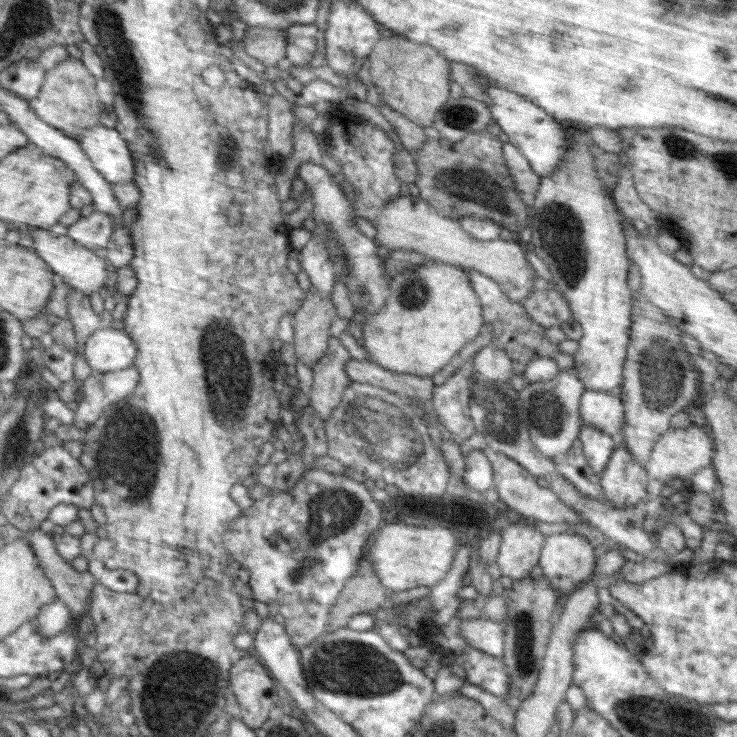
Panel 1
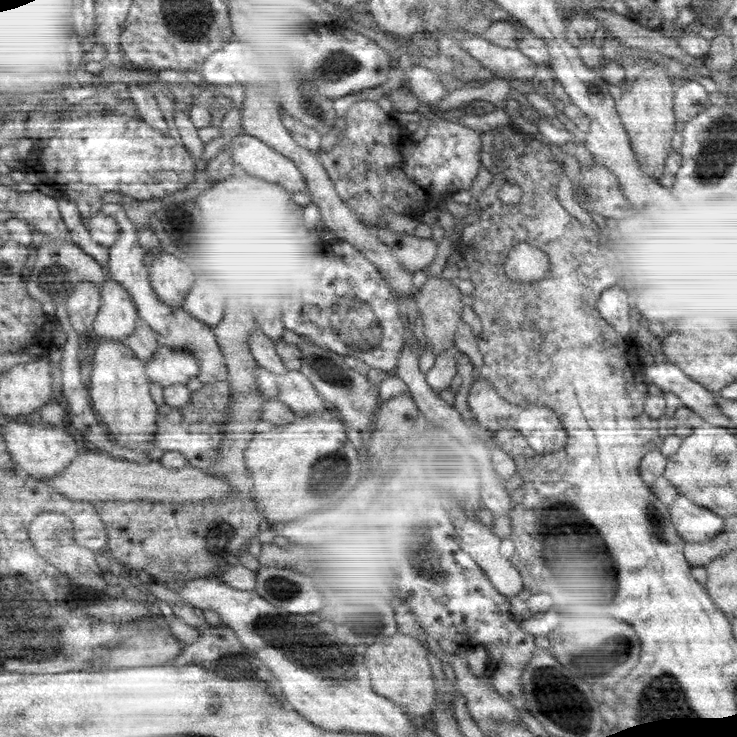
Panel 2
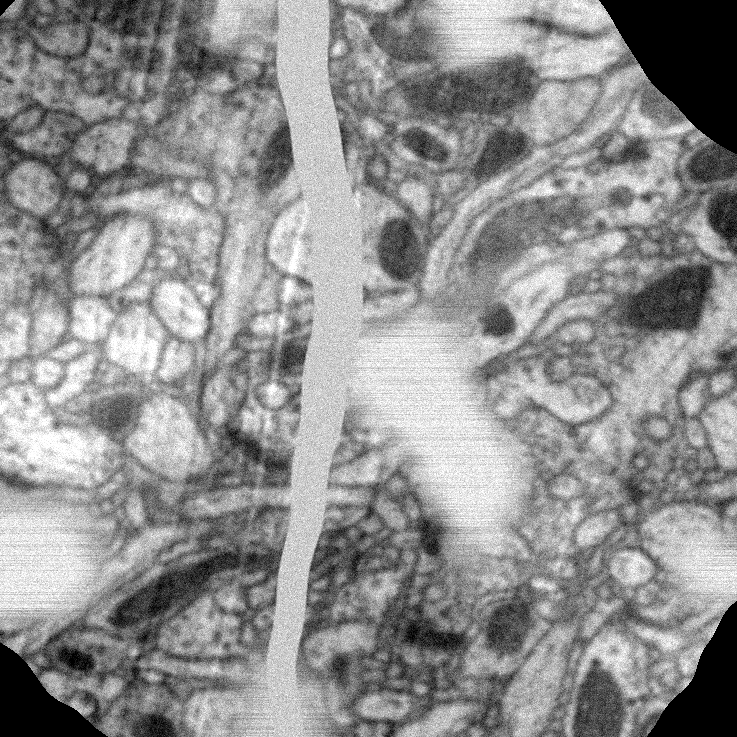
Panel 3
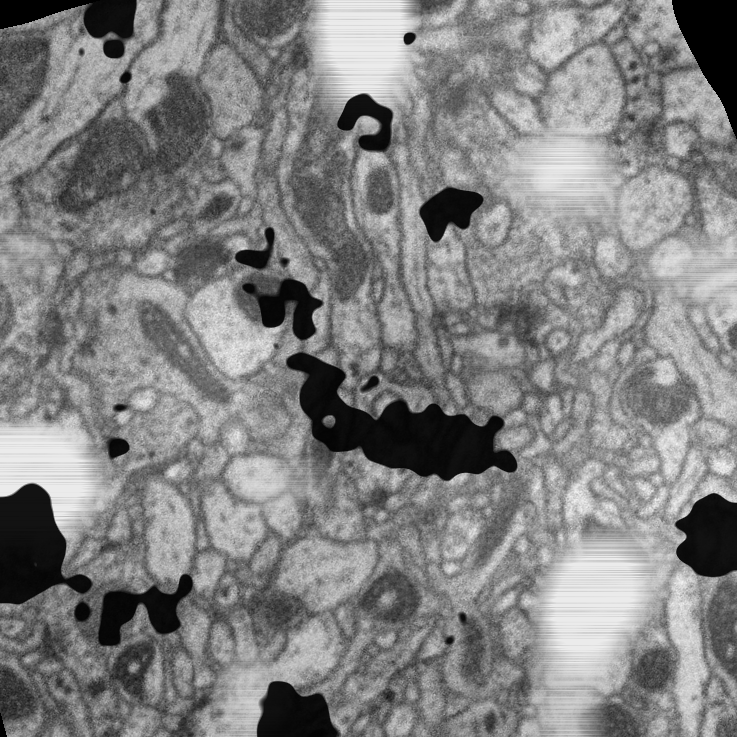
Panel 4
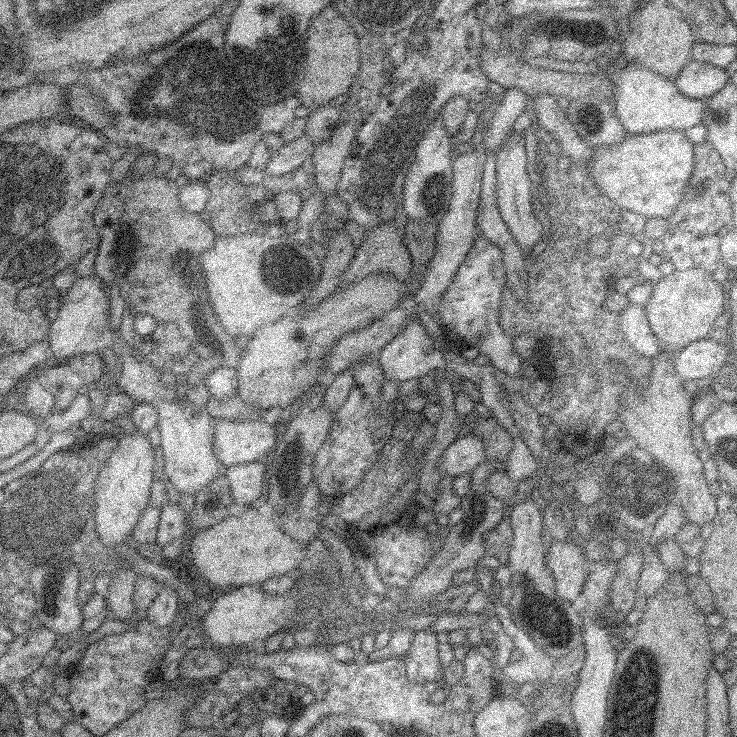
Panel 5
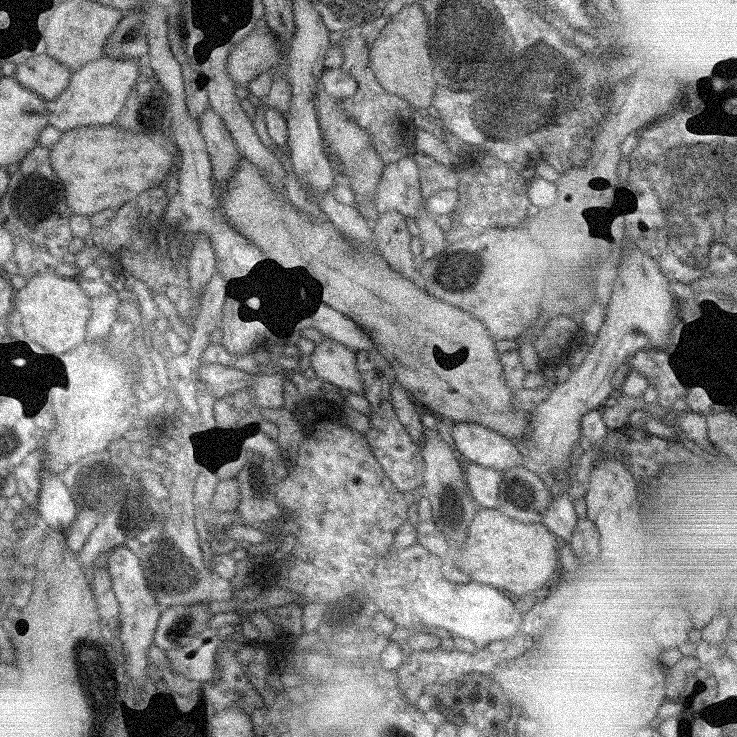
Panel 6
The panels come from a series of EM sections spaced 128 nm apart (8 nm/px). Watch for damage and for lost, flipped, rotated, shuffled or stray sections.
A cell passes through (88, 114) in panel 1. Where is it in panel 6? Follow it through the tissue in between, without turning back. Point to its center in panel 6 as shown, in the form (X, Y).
(76, 33)

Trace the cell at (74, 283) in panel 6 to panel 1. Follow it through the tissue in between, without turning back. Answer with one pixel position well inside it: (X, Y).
(20, 281)

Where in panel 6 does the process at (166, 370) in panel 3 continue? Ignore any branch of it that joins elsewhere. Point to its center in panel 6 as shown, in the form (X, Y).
(481, 483)

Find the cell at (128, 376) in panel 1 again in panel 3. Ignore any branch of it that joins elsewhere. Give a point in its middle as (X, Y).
(596, 528)

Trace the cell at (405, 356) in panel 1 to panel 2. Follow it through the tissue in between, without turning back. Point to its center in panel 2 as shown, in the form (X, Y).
(308, 466)

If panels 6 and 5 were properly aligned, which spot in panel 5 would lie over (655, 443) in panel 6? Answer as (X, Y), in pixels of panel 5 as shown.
(81, 443)

